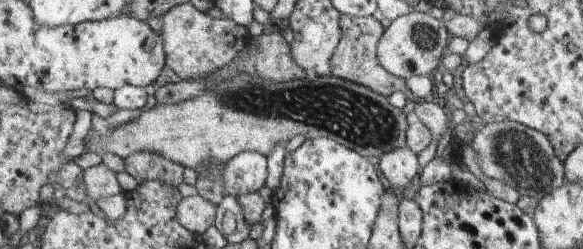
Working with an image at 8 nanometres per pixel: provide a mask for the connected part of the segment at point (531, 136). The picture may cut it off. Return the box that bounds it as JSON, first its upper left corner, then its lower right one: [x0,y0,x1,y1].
[471,121,564,202]

